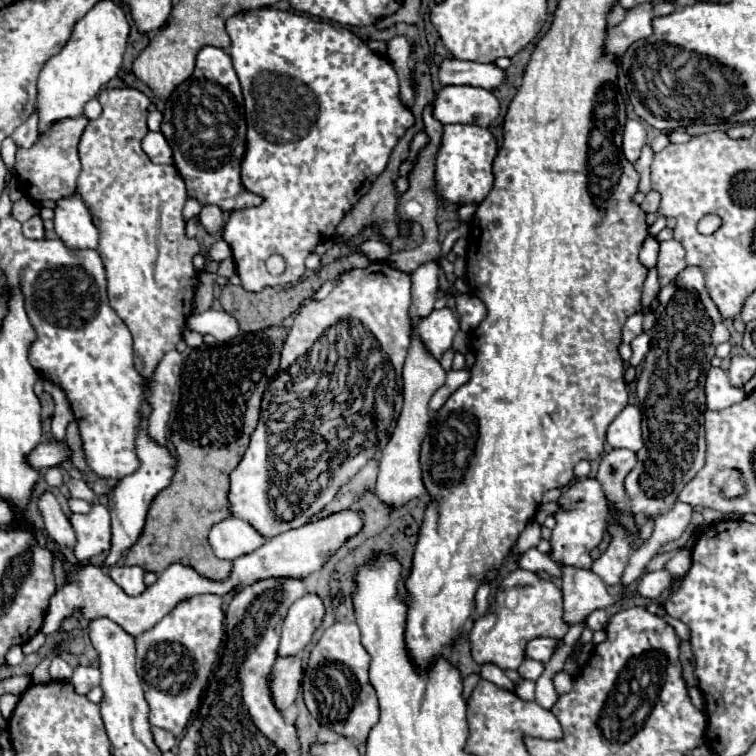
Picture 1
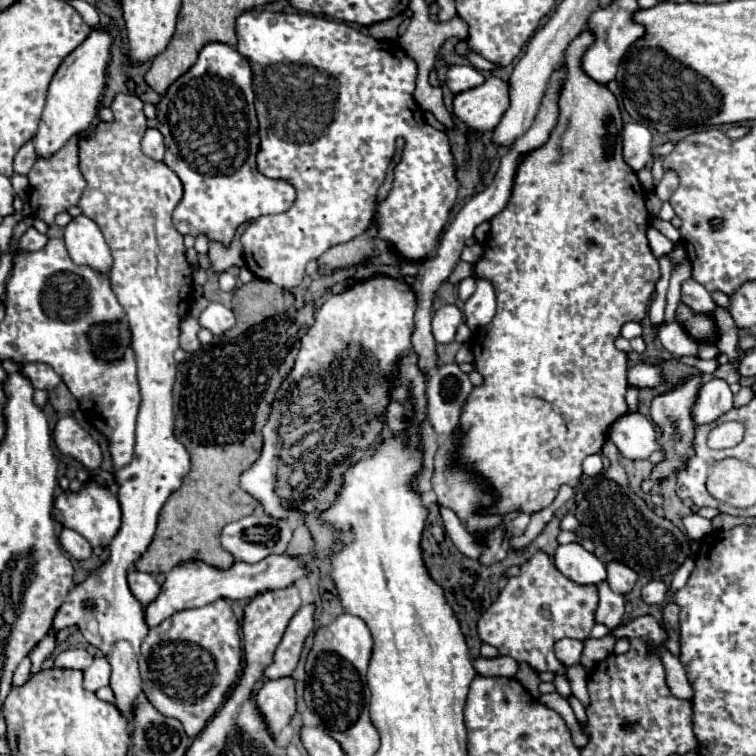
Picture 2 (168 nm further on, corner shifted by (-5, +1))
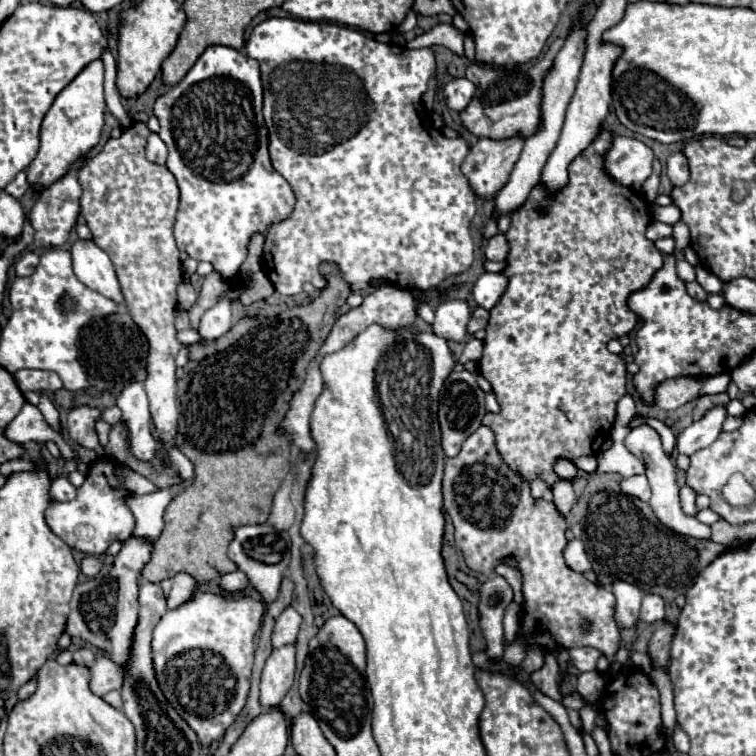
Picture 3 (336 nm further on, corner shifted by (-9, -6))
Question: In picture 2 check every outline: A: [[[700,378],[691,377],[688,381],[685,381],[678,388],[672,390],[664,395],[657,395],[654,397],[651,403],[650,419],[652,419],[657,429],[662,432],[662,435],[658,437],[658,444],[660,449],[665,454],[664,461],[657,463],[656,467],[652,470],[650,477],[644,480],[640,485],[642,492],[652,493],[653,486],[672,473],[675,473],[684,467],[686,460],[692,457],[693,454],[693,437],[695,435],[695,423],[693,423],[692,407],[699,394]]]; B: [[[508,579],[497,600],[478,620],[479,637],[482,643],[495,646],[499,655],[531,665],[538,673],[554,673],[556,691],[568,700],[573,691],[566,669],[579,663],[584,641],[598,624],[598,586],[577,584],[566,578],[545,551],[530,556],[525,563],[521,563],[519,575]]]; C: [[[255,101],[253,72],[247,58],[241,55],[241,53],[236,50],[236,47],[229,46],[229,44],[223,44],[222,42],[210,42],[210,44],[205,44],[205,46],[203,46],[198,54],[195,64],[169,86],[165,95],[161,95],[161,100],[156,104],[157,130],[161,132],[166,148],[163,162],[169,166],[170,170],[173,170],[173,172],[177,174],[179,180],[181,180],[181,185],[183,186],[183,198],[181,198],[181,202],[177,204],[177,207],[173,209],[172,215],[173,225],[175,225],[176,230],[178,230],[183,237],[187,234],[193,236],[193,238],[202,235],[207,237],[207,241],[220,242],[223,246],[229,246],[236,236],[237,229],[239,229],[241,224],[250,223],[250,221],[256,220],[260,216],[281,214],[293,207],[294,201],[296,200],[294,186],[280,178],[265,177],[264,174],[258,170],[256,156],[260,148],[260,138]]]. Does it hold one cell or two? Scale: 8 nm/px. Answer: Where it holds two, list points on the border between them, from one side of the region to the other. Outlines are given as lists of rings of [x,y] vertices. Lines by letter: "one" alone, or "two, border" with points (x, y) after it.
A: one
B: two, border (583, 641), (571, 637), (562, 637), (553, 645), (555, 658), (566, 668)
C: one

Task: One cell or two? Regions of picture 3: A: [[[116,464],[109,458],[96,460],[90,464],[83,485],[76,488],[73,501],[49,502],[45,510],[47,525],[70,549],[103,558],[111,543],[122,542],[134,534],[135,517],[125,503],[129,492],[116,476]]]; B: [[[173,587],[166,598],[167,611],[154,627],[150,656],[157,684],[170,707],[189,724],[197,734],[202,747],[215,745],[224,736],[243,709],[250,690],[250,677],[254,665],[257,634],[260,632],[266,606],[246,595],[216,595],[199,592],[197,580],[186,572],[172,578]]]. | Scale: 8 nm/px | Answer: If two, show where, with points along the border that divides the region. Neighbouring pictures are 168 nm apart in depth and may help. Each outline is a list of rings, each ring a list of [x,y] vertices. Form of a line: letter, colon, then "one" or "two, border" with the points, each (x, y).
A: one
B: two, border (198, 592), (176, 608), (167, 610)

